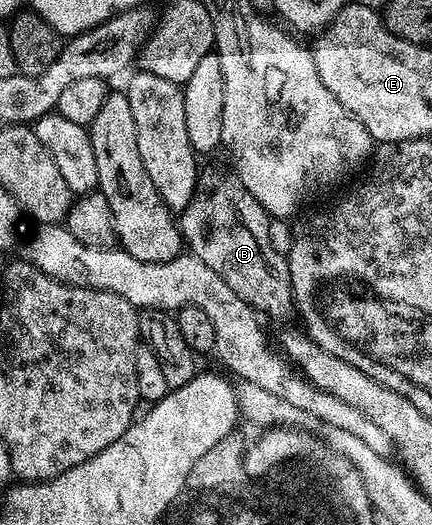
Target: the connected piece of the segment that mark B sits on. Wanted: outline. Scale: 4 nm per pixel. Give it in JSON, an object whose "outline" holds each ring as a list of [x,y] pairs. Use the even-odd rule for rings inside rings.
{"outline":[[[210,166],[206,170],[205,167],[198,175],[194,197],[177,215],[176,221],[185,249],[204,260],[204,264],[208,264],[212,272],[222,275],[228,288],[232,288],[232,292],[236,292],[240,300],[244,300],[262,316],[268,314],[272,318],[295,317],[294,293],[286,263],[287,255],[272,248],[272,241],[269,239],[271,217],[260,204],[260,200],[256,200],[256,196],[252,196],[252,192],[244,188],[233,169],[221,170],[218,166]]]}

